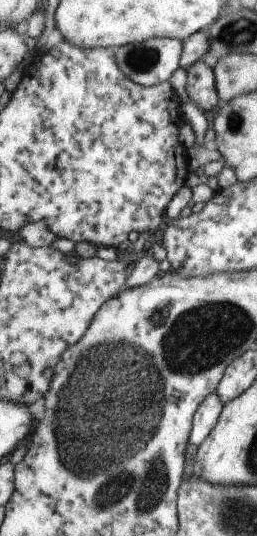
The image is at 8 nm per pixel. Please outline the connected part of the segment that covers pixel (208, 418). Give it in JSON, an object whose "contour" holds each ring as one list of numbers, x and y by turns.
{"contour":[[212,391,210,395,206,395,206,397,202,399,200,405,196,407,196,411,191,419,188,443,192,443,192,445,196,446,202,443,204,437,206,437,212,427,214,427,222,406,223,404,220,403,220,399,218,399,218,395,216,395,215,391]]}

